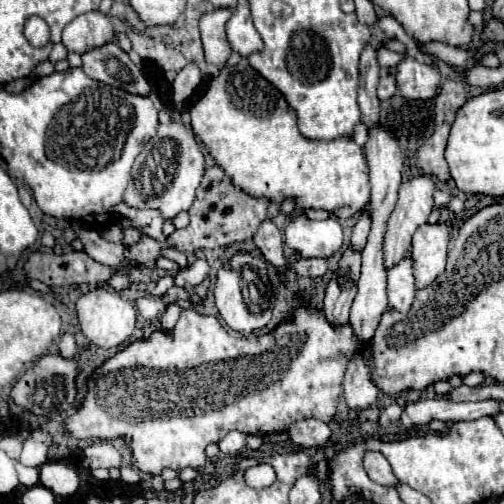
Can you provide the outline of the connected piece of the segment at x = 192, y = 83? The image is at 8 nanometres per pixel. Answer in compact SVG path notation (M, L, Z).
M187 65L179 71L179 75L173 81L173 105L177 111L183 109L185 99L197 89L199 83L201 83L201 73L197 65Z

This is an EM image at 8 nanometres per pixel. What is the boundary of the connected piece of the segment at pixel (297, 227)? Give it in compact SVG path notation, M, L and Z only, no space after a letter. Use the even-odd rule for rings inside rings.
M295 213L285 227L285 241L291 249L299 251L303 259L331 257L343 247L343 229L337 217L311 221L309 217Z

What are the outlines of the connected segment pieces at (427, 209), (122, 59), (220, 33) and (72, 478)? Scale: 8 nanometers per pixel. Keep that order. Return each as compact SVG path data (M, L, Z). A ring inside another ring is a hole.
M429 175L413 177L401 183L399 201L389 217L385 233L385 267L393 267L411 247L413 231L425 223L433 209L435 179Z
M105 43L81 55L85 73L91 79L121 87L135 95L149 95L149 83L141 69L115 43Z
M213 9L201 15L199 31L205 49L205 61L223 67L231 55L229 41L225 37L225 23L231 17L231 9Z
M47 461L45 465L41 465L39 477L41 477L41 485L49 487L55 495L61 495L61 497L73 495L79 487L77 473L69 465L59 461Z

